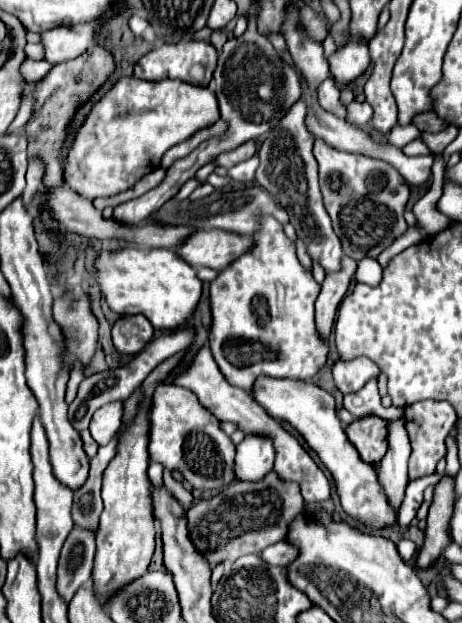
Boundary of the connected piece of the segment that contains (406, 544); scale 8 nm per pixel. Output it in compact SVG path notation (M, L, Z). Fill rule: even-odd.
M402 539L402 541L398 543L398 553L400 553L400 557L402 557L406 563L410 563L410 561L414 559L416 545L414 545L410 539Z

